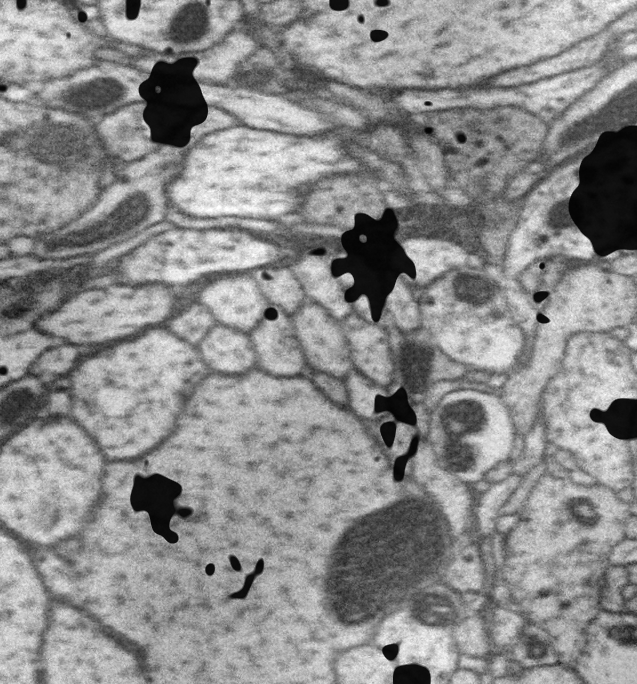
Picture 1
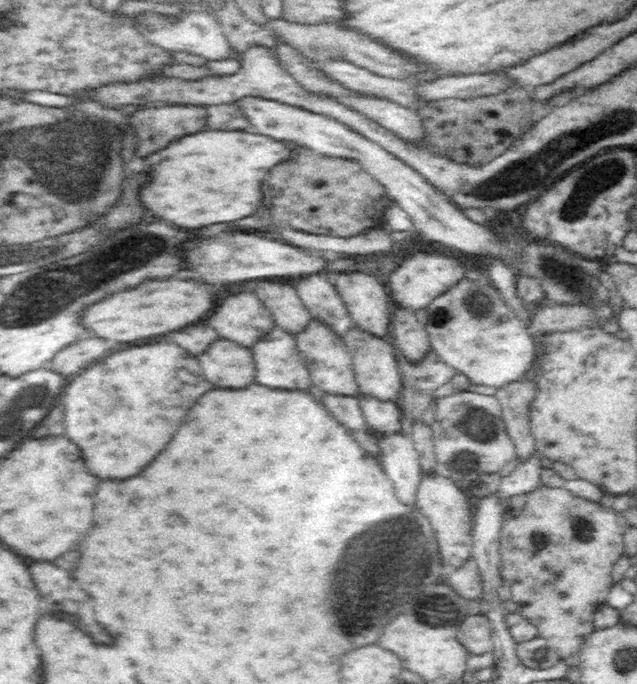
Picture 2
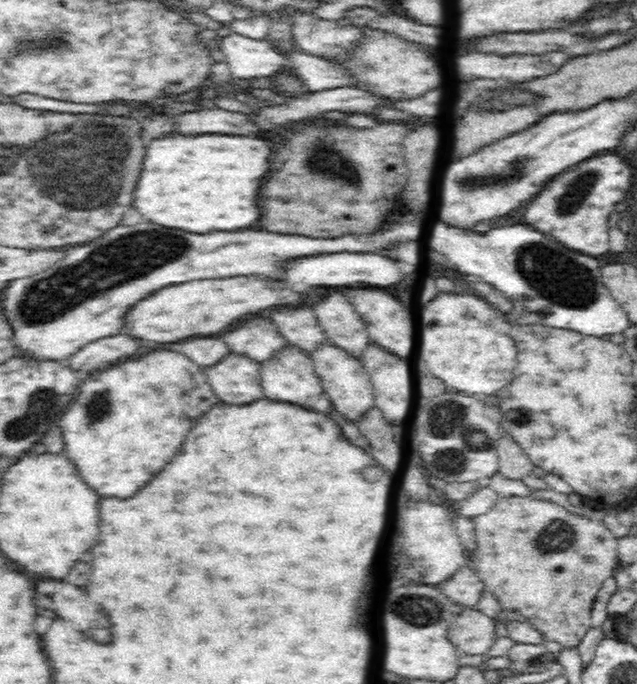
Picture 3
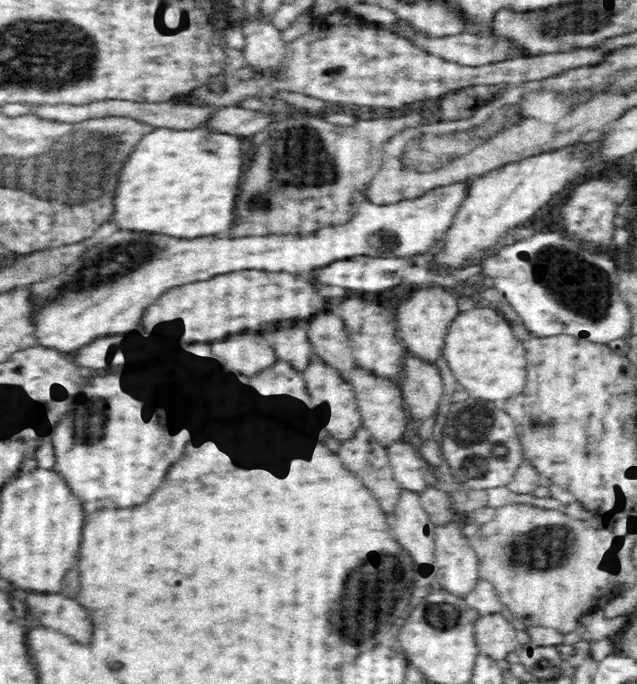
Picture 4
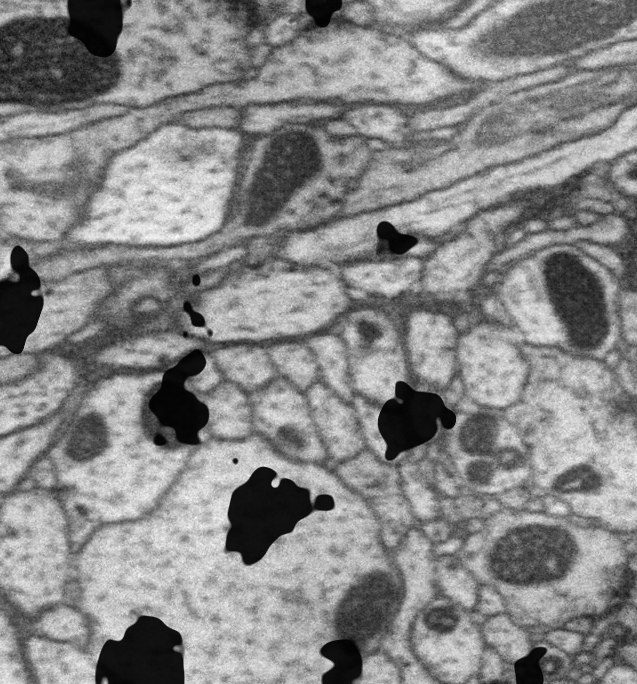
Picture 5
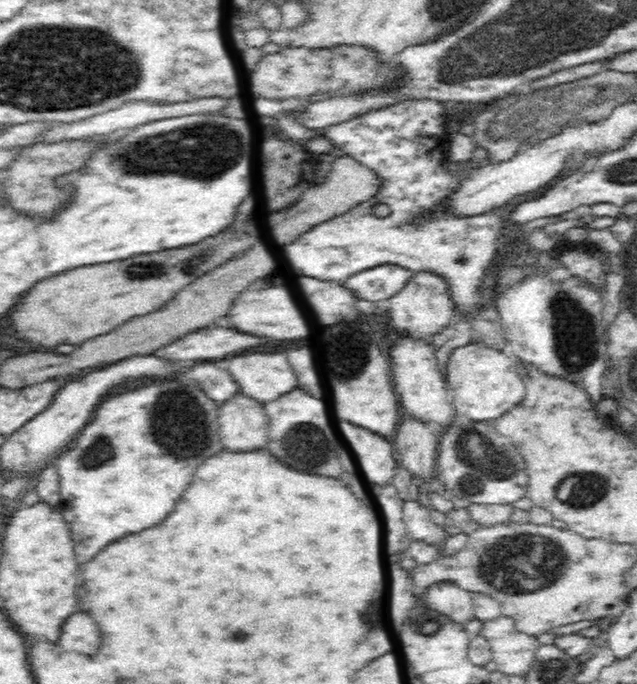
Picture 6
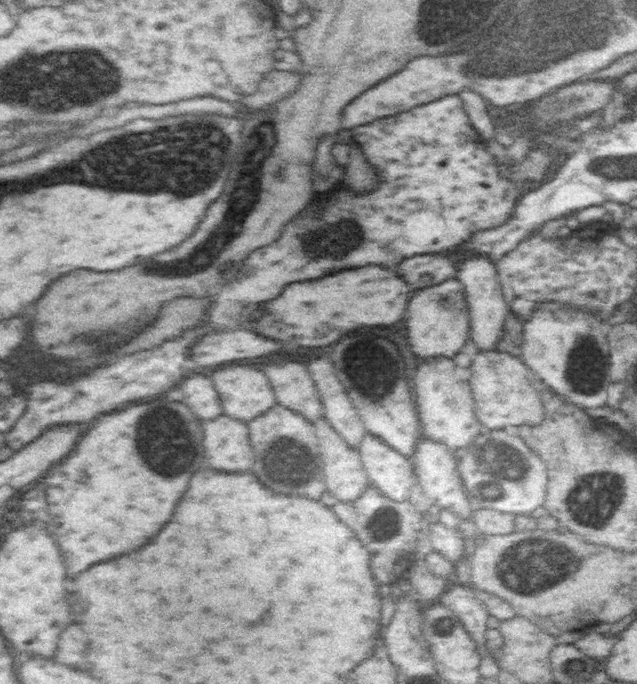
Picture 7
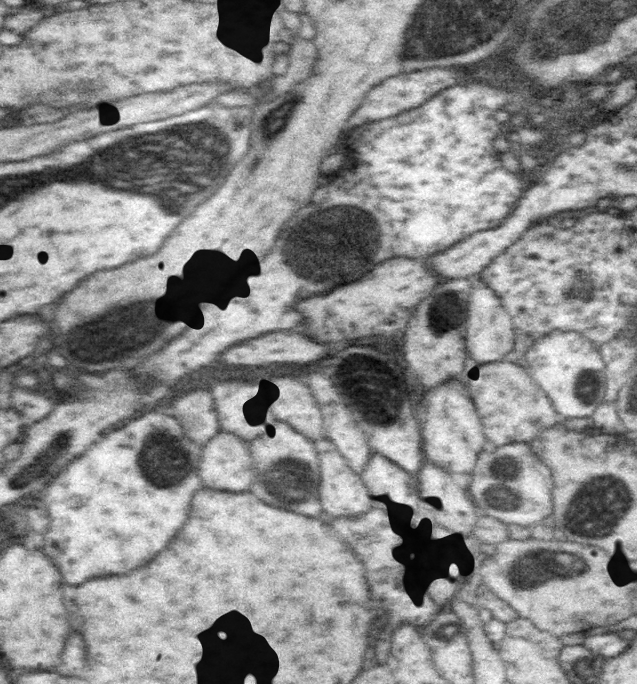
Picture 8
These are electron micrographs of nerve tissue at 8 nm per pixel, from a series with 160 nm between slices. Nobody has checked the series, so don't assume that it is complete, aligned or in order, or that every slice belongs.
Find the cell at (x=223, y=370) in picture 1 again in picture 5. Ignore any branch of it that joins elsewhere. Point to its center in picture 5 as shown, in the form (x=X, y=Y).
(x=228, y=411)

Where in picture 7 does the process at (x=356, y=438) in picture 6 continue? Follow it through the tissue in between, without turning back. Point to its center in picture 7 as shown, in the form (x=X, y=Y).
(x=391, y=473)

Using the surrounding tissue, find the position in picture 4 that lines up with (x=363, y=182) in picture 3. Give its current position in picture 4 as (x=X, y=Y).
(x=342, y=180)

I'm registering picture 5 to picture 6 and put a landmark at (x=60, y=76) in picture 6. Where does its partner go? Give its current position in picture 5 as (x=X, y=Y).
(x=51, y=78)

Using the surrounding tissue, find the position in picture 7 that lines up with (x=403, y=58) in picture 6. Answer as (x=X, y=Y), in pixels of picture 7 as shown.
(x=413, y=56)

